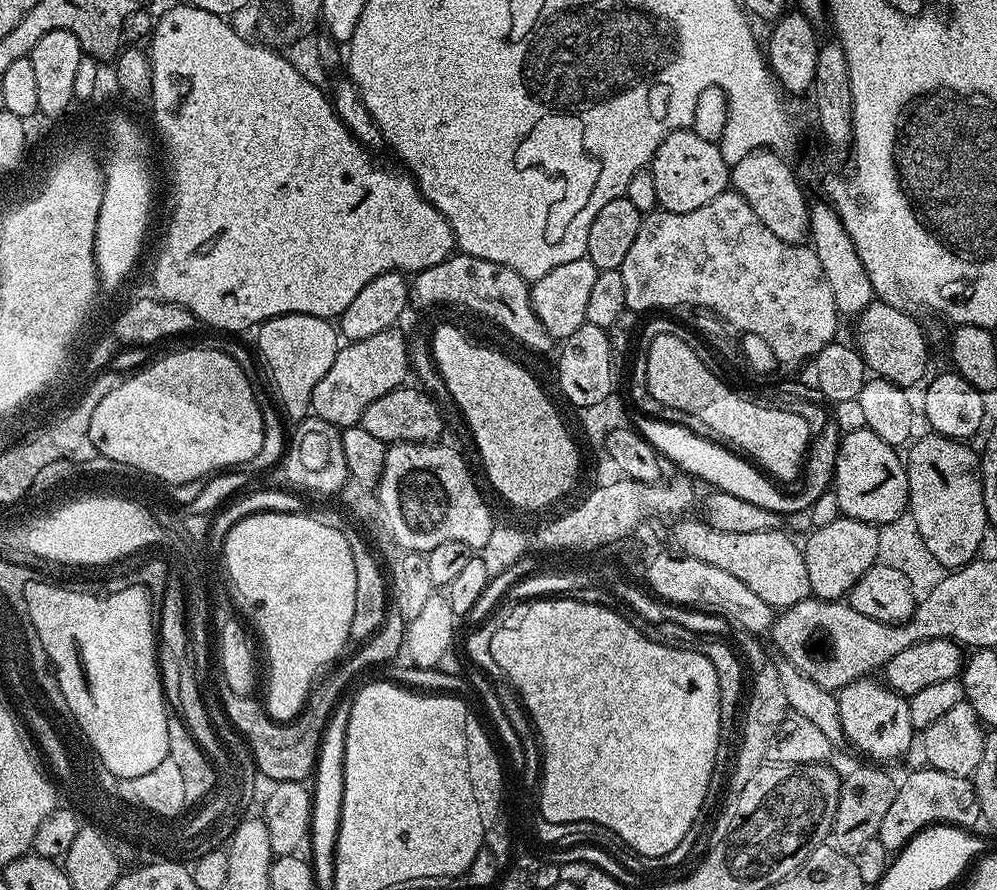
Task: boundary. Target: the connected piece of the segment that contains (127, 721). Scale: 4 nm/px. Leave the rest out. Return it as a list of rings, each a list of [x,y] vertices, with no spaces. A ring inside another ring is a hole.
[[[34,586],[28,588],[28,599],[30,618],[36,620],[33,628],[37,631],[37,636],[45,648],[45,654],[48,656],[52,672],[56,675],[57,684],[61,687],[62,695],[66,698],[66,704],[72,711],[77,726],[91,744],[97,758],[105,764],[106,769],[122,779],[136,779],[138,774],[146,774],[149,770],[154,770],[154,766],[158,766],[158,762],[162,762],[167,757],[167,710],[169,706],[165,701],[161,670],[158,667],[158,632],[148,632],[148,600],[144,600],[144,592],[133,590],[121,596],[112,596],[112,600],[107,602],[94,602],[86,596],[72,596],[56,592],[56,588]]]

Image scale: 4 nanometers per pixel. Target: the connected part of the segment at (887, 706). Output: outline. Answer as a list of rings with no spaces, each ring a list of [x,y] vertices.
[[[865,678],[850,682],[839,689],[840,717],[844,739],[853,744],[860,752],[869,756],[869,761],[896,760],[912,748],[914,729],[908,713],[908,702],[905,697],[892,691],[887,684],[876,678]]]

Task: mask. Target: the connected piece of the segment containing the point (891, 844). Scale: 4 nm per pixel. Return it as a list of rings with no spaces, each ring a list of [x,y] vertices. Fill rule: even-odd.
[[[920,766],[917,772],[899,781],[894,802],[886,818],[882,818],[879,839],[889,854],[899,853],[919,832],[932,825],[957,825],[972,830],[981,819],[976,785],[967,776],[946,774],[937,768]]]

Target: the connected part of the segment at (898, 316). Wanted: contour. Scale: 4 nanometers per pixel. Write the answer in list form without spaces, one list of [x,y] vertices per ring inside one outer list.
[[[873,302],[854,320],[854,344],[864,357],[865,369],[879,379],[889,380],[891,384],[905,390],[911,389],[911,384],[918,383],[920,379],[923,381],[924,371],[928,368],[928,340],[915,319],[919,320],[903,308]]]

